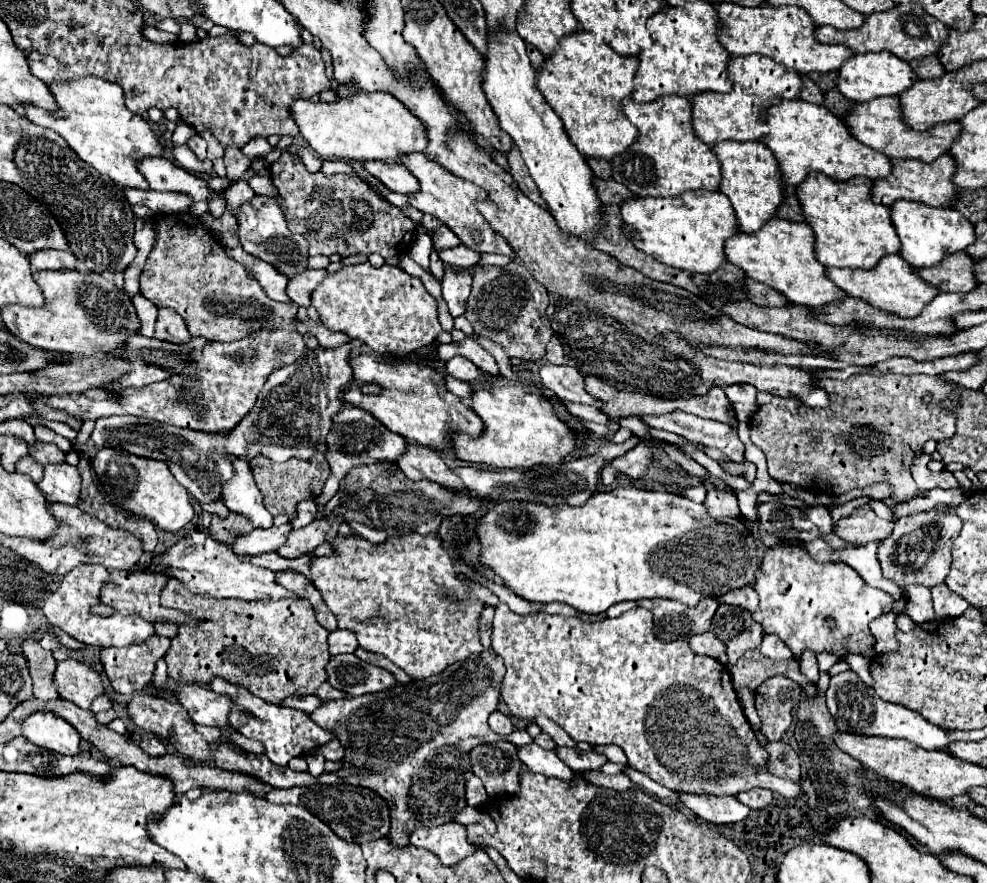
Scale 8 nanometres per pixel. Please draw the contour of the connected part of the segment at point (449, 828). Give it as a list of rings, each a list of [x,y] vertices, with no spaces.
[[[447,822],[435,828],[415,828],[411,844],[435,852],[445,866],[453,866],[477,852],[477,846],[467,840],[465,826],[457,822]]]

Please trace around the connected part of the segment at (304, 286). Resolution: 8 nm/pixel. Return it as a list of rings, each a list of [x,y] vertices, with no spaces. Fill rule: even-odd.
[[[305,270],[299,276],[293,276],[287,284],[287,296],[303,308],[311,306],[311,292],[329,276],[327,270]]]

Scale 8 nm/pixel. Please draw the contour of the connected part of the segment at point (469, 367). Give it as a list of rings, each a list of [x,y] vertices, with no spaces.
[[[465,358],[449,360],[449,364],[445,364],[445,366],[447,366],[447,374],[451,374],[453,378],[463,380],[463,382],[473,382],[473,380],[477,380],[481,376],[481,370],[473,362],[469,362]]]

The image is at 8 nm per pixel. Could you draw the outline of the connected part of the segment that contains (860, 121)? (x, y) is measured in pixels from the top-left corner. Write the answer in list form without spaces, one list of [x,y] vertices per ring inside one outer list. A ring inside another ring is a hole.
[[[887,96],[887,98],[877,98],[865,104],[857,104],[853,112],[847,114],[845,124],[849,130],[853,130],[853,136],[861,140],[863,144],[871,146],[873,150],[889,156],[889,158],[915,158],[921,162],[933,162],[939,156],[947,154],[953,140],[961,136],[961,124],[939,124],[937,126],[937,140],[929,132],[919,132],[909,128],[909,124],[903,118],[903,108],[899,102],[899,96]]]

